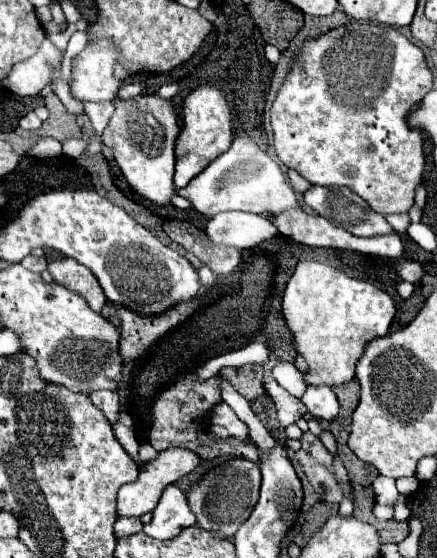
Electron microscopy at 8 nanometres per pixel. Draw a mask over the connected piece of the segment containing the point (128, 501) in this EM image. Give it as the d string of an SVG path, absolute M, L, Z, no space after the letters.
M169 448L169 450L163 450L153 462L149 462L149 464L145 464L141 468L137 482L131 482L131 484L121 486L119 500L117 500L117 514L119 516L141 516L145 512L153 512L153 508L159 502L159 496L161 496L163 488L167 484L173 484L181 476L189 474L191 470L195 470L197 464L199 464L199 460L201 458L197 454L193 454L191 450L185 450L185 448Z

